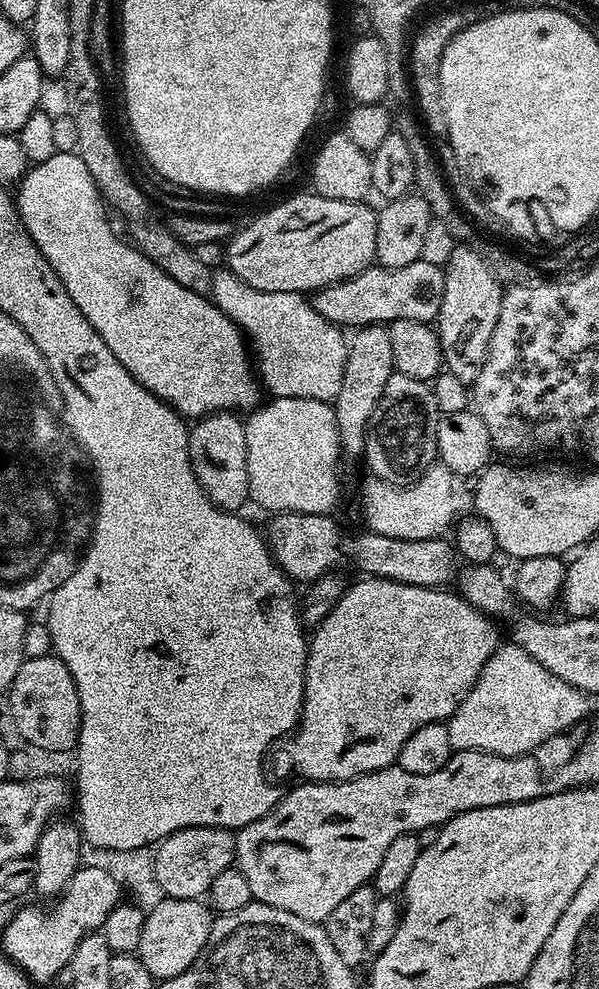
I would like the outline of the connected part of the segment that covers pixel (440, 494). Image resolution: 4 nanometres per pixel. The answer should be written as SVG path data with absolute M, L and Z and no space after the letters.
M442 463L431 464L418 478L407 488L394 488L391 484L375 478L368 478L364 489L360 492L360 508L364 511L363 527L374 534L382 534L386 538L398 538L399 540L434 540L445 535L444 531L451 529L457 523L456 511L460 508L462 497L455 492L453 481L456 473L452 472Z

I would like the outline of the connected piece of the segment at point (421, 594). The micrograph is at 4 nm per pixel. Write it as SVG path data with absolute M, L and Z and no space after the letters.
M360 578L357 584L349 583L338 602L326 614L321 624L315 625L313 634L308 640L308 661L304 671L304 701L300 711L300 723L294 729L292 740L292 768L308 782L335 782L337 780L353 780L383 768L391 768L400 759L402 746L406 746L406 738L427 724L447 721L448 717L458 710L458 706L466 698L466 694L474 686L478 674L482 674L482 666L491 658L502 643L500 632L496 629L497 621L484 615L474 606L470 606L464 597L452 590L423 588L399 584L393 580Z

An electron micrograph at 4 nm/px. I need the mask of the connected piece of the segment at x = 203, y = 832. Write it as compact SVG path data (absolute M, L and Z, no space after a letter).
M187 828L170 834L161 840L156 848L154 873L158 886L162 886L165 897L169 900L199 900L210 890L210 882L222 874L222 870L233 867L236 858L236 838L226 828Z

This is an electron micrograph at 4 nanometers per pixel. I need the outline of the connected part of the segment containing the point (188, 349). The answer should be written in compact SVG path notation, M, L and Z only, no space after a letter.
M58 150L54 154L54 158L46 158L46 162L31 165L28 171L20 177L18 187L14 192L14 199L16 208L20 212L20 221L24 223L24 228L46 258L46 262L50 262L50 266L58 274L62 286L66 286L66 294L70 294L74 306L78 306L78 310L82 310L86 322L90 322L90 326L94 326L94 330L100 336L100 343L110 346L110 354L114 354L114 358L118 358L118 362L122 362L122 366L126 366L126 370L139 384L146 386L146 390L153 392L160 400L165 400L173 410L185 418L199 418L211 416L214 412L240 410L236 408L252 410L257 407L258 380L254 375L254 364L250 359L249 345L246 343L246 337L240 331L240 327L229 316L222 314L220 307L213 304L208 296L200 296L194 290L186 290L186 286L178 286L178 282L174 282L174 278L170 278L162 270L158 270L158 266L154 266L154 262L150 262L150 258L146 258L139 248L133 246L129 241L128 245L126 241L116 237L116 232L112 229L111 222L108 221L110 212L105 205L104 197L96 189L96 183L90 170L86 170L86 162L82 162L82 158L75 151Z

